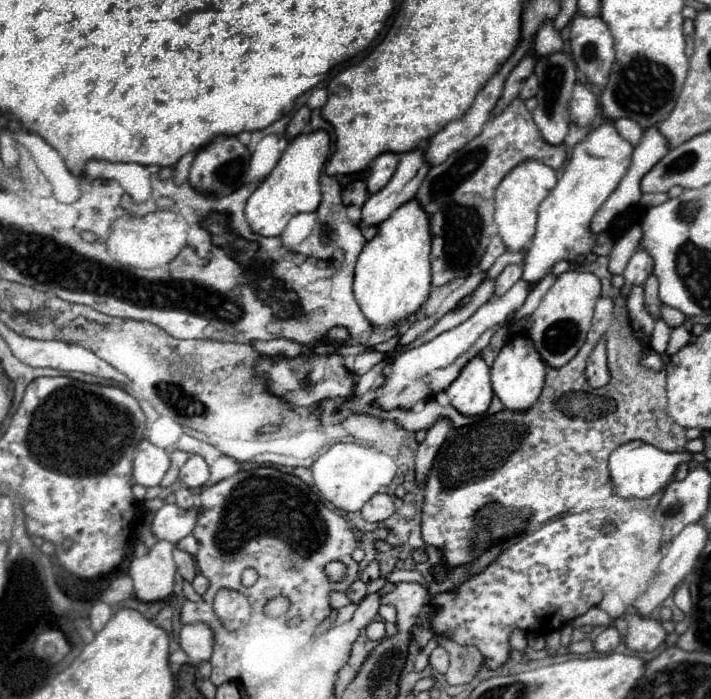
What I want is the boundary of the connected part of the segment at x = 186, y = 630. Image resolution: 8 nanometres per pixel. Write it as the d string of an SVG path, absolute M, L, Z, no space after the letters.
M196 622L186 624L180 632L180 646L190 656L194 666L200 666L202 662L208 662L214 650L214 632L208 624Z

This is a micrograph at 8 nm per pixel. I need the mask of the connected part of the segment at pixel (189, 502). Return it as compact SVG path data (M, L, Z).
M180 488L178 492L176 492L176 504L180 506L180 508L184 508L184 510L190 510L190 508L194 508L194 494L188 490L188 488Z

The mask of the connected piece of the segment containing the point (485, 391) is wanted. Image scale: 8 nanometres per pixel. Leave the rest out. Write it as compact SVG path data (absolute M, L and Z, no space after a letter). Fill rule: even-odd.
M474 356L462 368L460 376L448 386L450 404L466 416L484 414L492 400L492 386L490 386L490 368L482 360L482 356Z

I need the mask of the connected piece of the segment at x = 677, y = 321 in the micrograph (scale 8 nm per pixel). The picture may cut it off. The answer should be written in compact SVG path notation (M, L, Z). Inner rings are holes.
M662 306L662 320L664 320L670 328L676 328L676 326L680 326L680 324L686 320L686 316L684 316L680 310L676 310L676 308Z

